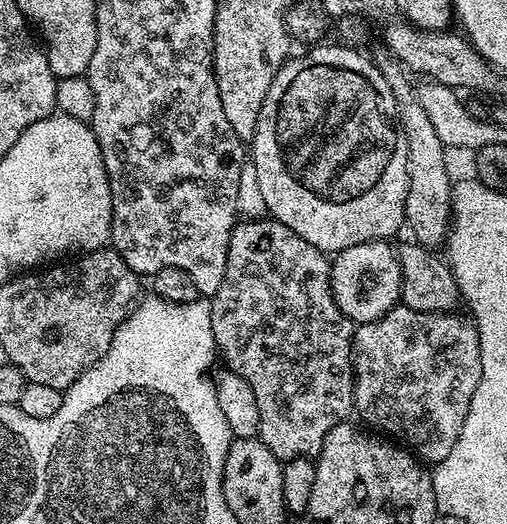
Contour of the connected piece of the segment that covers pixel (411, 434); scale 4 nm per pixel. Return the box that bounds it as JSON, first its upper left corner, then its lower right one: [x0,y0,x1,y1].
[352,303,482,463]

